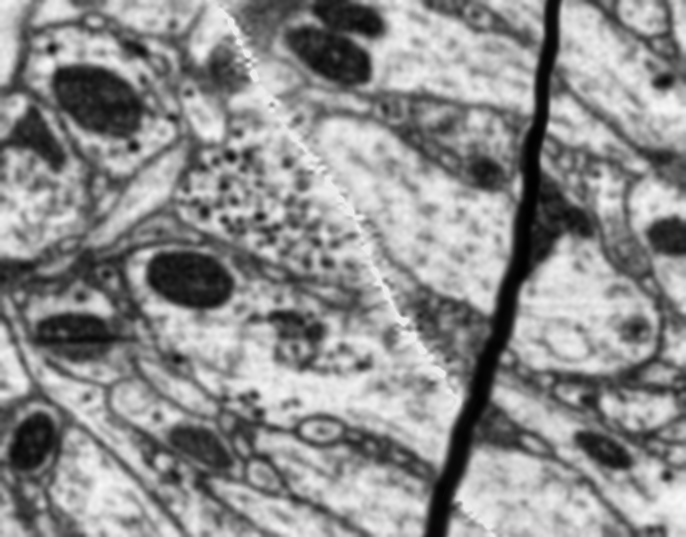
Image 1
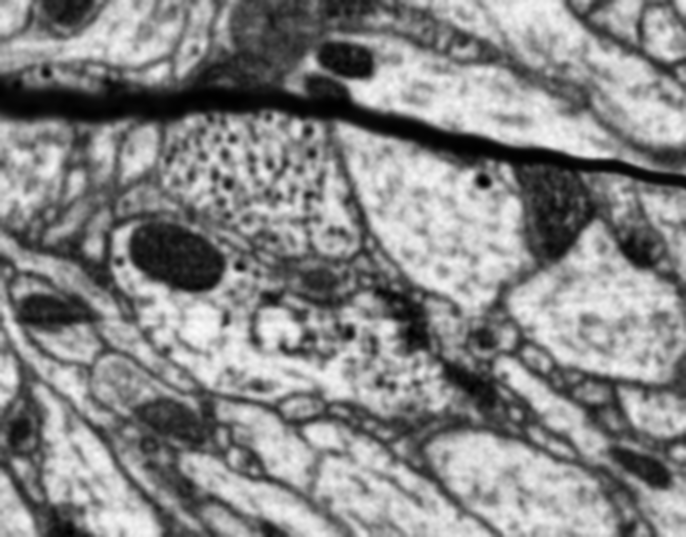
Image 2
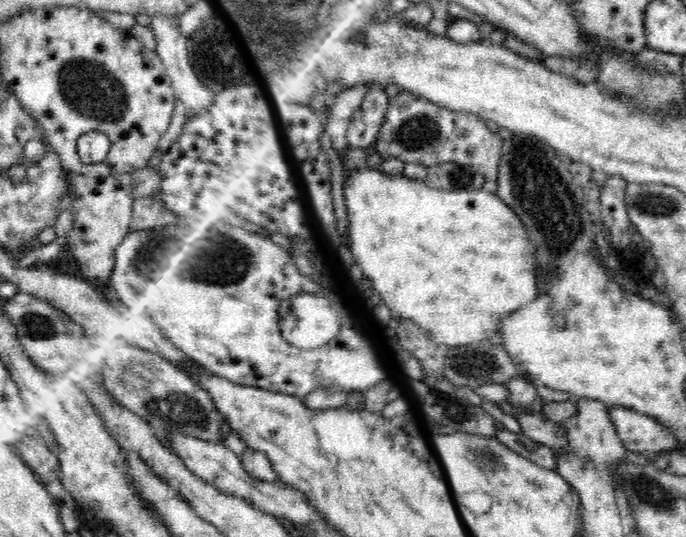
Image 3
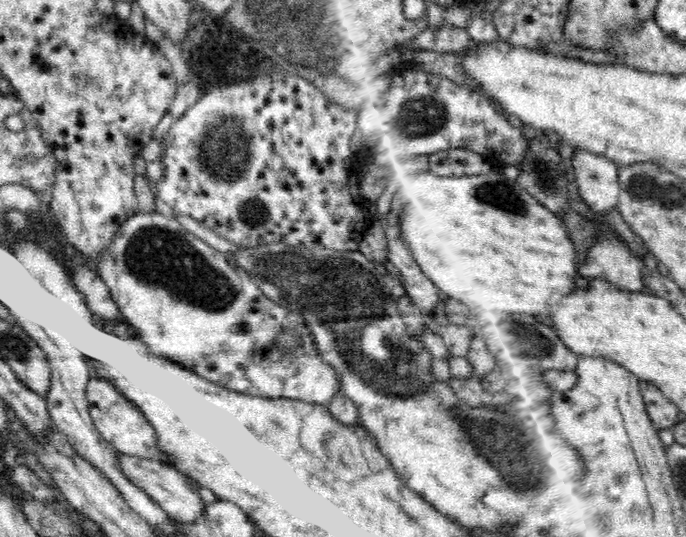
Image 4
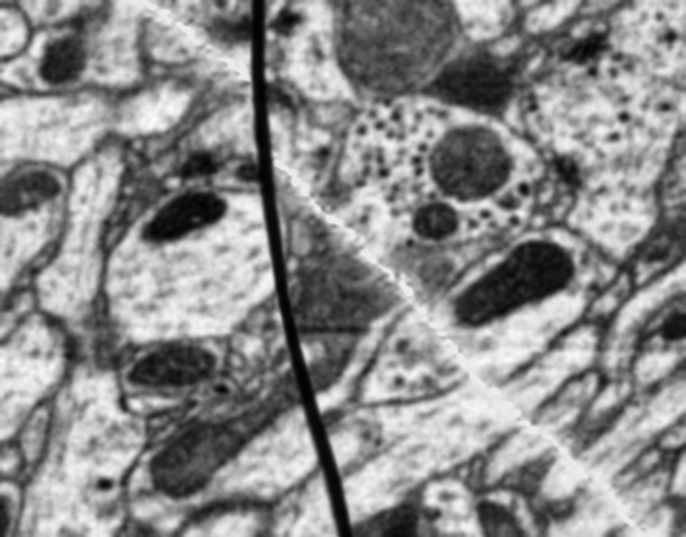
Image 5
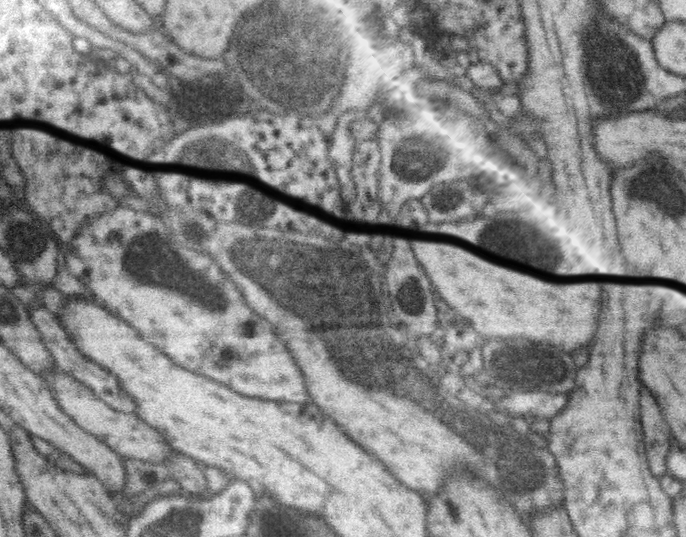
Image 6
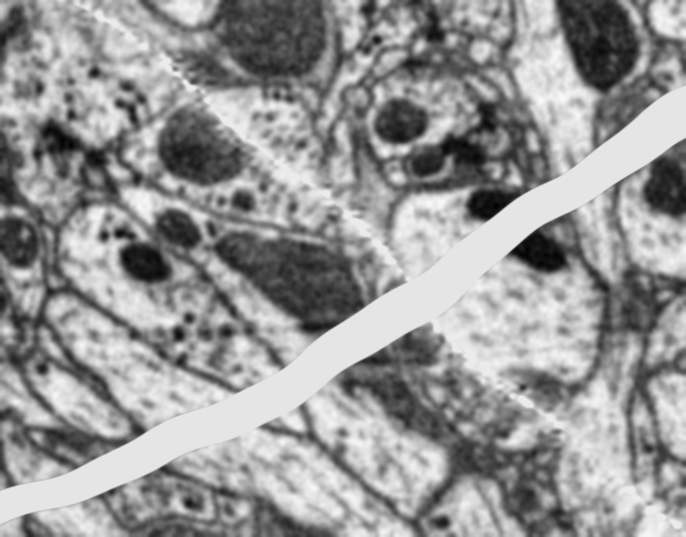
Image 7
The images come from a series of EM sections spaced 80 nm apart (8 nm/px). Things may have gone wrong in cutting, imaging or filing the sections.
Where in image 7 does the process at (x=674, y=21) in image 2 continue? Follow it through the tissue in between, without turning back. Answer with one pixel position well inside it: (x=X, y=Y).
(x=673, y=18)

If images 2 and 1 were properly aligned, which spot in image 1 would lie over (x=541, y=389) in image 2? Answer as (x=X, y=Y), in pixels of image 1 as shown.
(x=508, y=388)

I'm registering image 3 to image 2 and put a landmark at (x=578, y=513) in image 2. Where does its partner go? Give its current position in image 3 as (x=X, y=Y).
(x=562, y=523)

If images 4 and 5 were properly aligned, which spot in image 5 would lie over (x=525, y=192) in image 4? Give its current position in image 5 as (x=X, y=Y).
(x=166, y=201)

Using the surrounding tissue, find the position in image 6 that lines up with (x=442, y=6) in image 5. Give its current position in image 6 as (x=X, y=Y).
(x=242, y=14)

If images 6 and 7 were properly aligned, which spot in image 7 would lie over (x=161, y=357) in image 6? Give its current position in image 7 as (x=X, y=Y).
(x=153, y=354)

